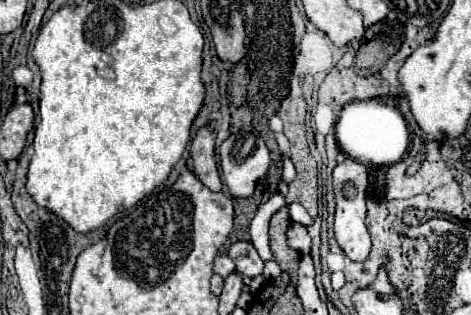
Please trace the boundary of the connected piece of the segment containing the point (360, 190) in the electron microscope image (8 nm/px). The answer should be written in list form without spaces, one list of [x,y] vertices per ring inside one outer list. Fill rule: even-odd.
[[[345,158],[341,164],[335,166],[335,170],[333,170],[333,190],[335,190],[335,200],[337,200],[335,238],[337,238],[337,244],[341,246],[341,250],[353,262],[365,262],[371,252],[371,236],[365,226],[367,186],[369,186],[369,172],[367,172],[365,164],[359,164],[353,158]]]

